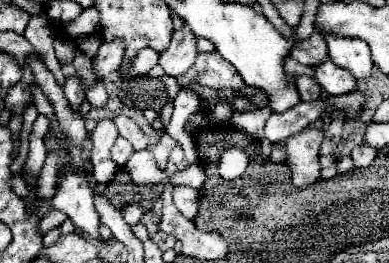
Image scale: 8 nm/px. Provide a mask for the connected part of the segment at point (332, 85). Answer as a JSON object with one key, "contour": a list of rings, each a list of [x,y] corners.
{"contour":[[[329,58],[315,68],[315,78],[327,94],[349,94],[357,88],[357,80],[349,70],[335,66]]]}

